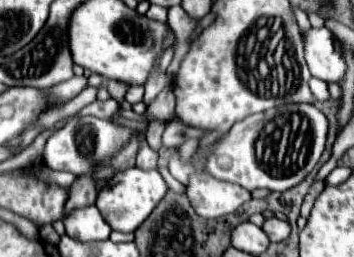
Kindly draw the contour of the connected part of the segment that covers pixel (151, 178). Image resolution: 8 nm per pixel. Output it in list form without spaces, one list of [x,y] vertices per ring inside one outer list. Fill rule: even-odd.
[[[133,167],[133,169],[115,173],[109,185],[99,191],[95,205],[101,211],[103,219],[111,225],[111,229],[133,233],[149,217],[149,213],[161,203],[161,199],[165,197],[165,191],[169,191],[169,187],[157,169],[145,171],[145,169]]]

